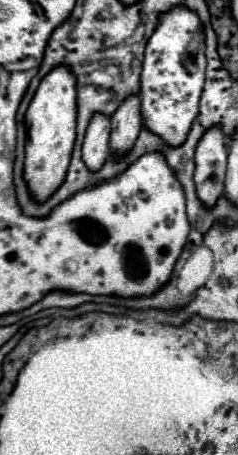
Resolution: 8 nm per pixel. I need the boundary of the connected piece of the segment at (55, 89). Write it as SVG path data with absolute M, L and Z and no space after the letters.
M55 66L41 80L29 108L25 114L29 138L27 138L27 156L25 156L25 182L35 200L47 200L65 180L71 150L75 144L75 126L77 126L77 78L69 66Z

